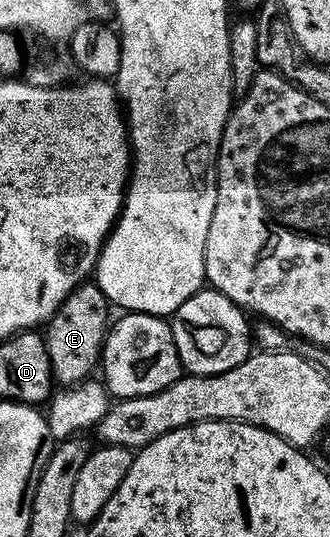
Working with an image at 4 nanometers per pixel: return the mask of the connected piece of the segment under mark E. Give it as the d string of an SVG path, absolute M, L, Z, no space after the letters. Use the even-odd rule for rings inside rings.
M85 282L76 287L52 315L46 325L46 343L52 378L57 385L73 386L93 375L92 367L101 363L104 338L110 327L108 311L110 305L100 287L94 282Z

